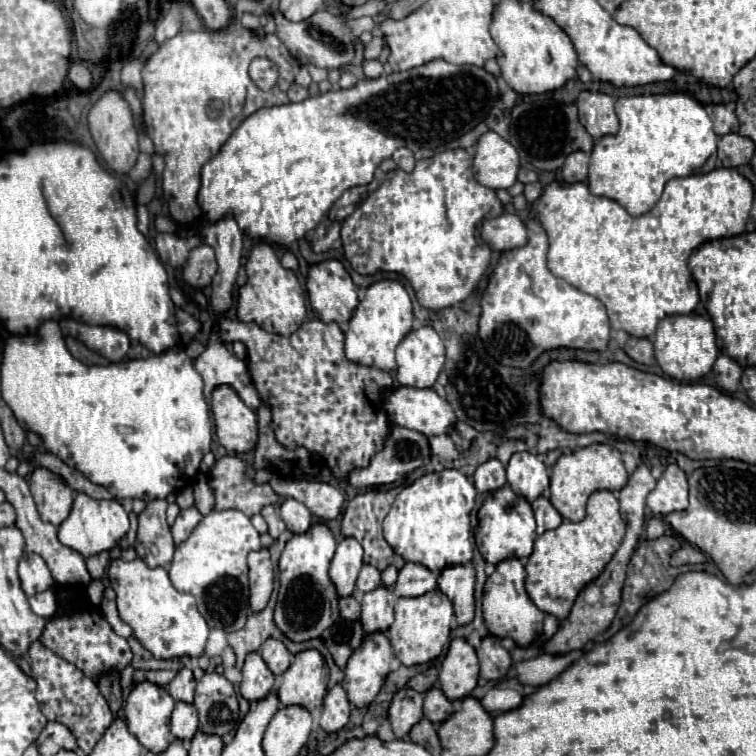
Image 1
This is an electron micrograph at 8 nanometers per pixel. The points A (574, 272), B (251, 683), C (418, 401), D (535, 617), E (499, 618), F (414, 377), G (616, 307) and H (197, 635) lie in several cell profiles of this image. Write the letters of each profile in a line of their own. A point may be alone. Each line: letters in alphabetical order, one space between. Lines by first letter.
A G
B
C
D E
F
H

